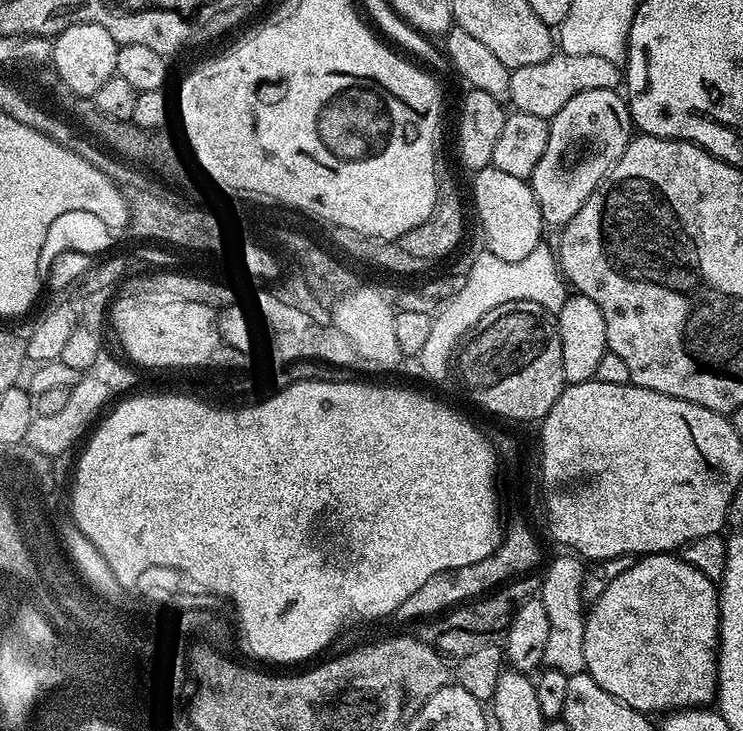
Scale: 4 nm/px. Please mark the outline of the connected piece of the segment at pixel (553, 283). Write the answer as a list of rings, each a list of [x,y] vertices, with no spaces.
[[[542,242],[519,262],[505,262],[498,255],[483,249],[467,269],[466,285],[458,294],[447,299],[447,306],[435,313],[432,319],[430,337],[423,344],[418,360],[427,376],[432,380],[442,380],[448,374],[448,362],[455,355],[459,344],[480,320],[490,312],[499,311],[506,302],[538,302],[546,311],[558,314],[569,297],[567,283],[559,268],[555,251]]]

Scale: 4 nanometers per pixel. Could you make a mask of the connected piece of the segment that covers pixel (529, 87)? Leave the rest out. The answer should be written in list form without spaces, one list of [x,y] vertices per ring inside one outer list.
[[[557,51],[546,62],[536,62],[534,66],[518,66],[511,69],[510,104],[517,112],[538,114],[538,118],[551,121],[552,117],[574,98],[574,94],[582,94],[582,90],[619,89],[622,84],[621,65],[610,62],[606,58],[598,58],[598,54],[566,54]]]

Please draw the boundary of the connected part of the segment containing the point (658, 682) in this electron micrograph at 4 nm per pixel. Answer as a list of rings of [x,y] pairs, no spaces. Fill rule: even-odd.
[[[653,552],[614,578],[587,609],[584,622],[584,671],[626,706],[645,714],[703,708],[716,698],[716,657],[720,646],[720,597],[717,585],[679,555]]]

